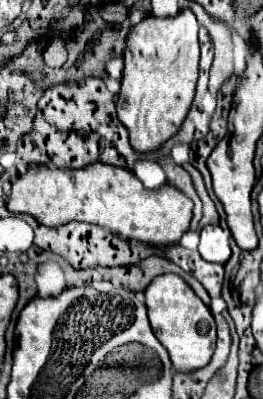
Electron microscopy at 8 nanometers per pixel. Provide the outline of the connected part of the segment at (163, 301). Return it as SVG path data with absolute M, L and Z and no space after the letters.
M177 275L155 277L151 285L145 289L145 305L149 309L149 321L155 337L169 351L175 371L191 373L195 369L203 369L211 361L211 353L215 351L215 319L209 307L199 301L193 289Z

